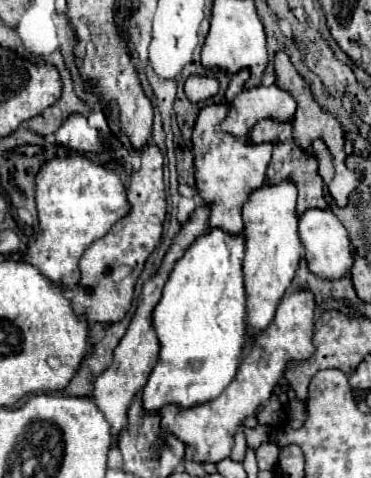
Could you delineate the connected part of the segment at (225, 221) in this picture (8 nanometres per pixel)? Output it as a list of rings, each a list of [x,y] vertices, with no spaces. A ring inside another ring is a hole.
[[[227,104],[203,106],[197,114],[191,142],[195,156],[197,194],[211,208],[209,230],[223,228],[225,232],[231,232],[235,236],[243,232],[241,206],[247,202],[251,188],[259,188],[259,184],[265,184],[265,170],[271,160],[273,144],[249,144],[223,132],[219,124],[227,116],[227,110],[229,110]]]

